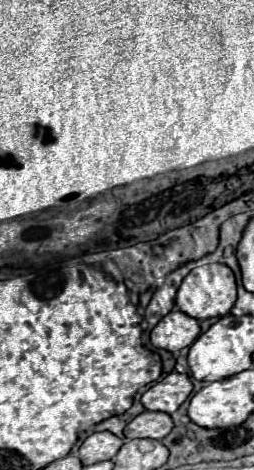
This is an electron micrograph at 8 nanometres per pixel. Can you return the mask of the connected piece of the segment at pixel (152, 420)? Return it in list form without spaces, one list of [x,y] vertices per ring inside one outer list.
[[[144,411],[138,417],[134,417],[126,429],[124,429],[124,437],[130,439],[164,439],[170,431],[172,431],[174,423],[170,419],[168,413],[154,413],[154,411]]]

